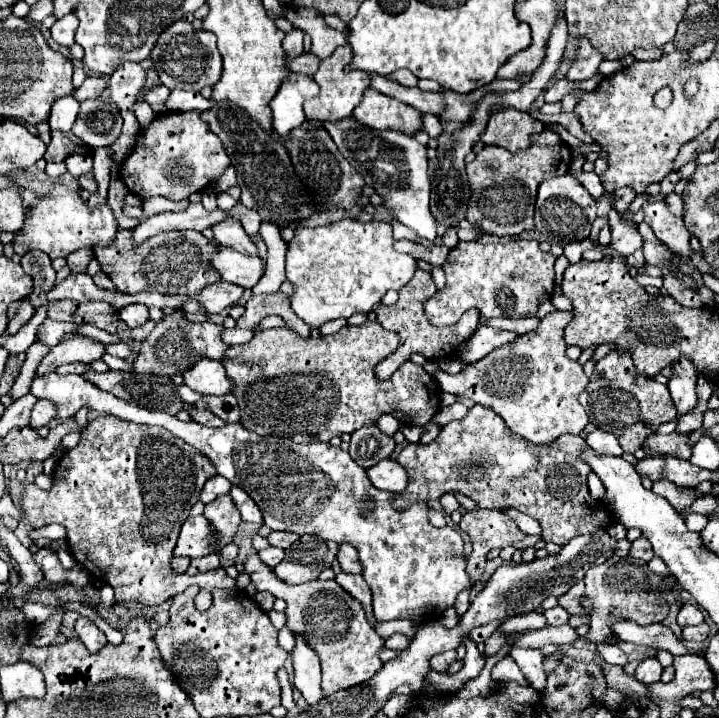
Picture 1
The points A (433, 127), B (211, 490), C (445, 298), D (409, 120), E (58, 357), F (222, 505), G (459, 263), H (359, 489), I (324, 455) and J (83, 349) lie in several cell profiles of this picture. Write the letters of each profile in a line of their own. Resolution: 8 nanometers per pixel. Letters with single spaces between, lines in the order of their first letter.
A
B
C G
D
E J
F
H I

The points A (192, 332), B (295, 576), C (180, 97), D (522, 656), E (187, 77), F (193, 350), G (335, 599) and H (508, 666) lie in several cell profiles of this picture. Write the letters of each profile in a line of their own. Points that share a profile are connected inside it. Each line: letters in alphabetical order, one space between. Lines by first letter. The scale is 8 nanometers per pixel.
A F
B
C
D
E
G
H

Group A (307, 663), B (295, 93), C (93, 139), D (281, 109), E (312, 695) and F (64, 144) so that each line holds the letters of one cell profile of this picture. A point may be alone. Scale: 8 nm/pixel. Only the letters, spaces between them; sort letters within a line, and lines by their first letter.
A E
B D
C
F

